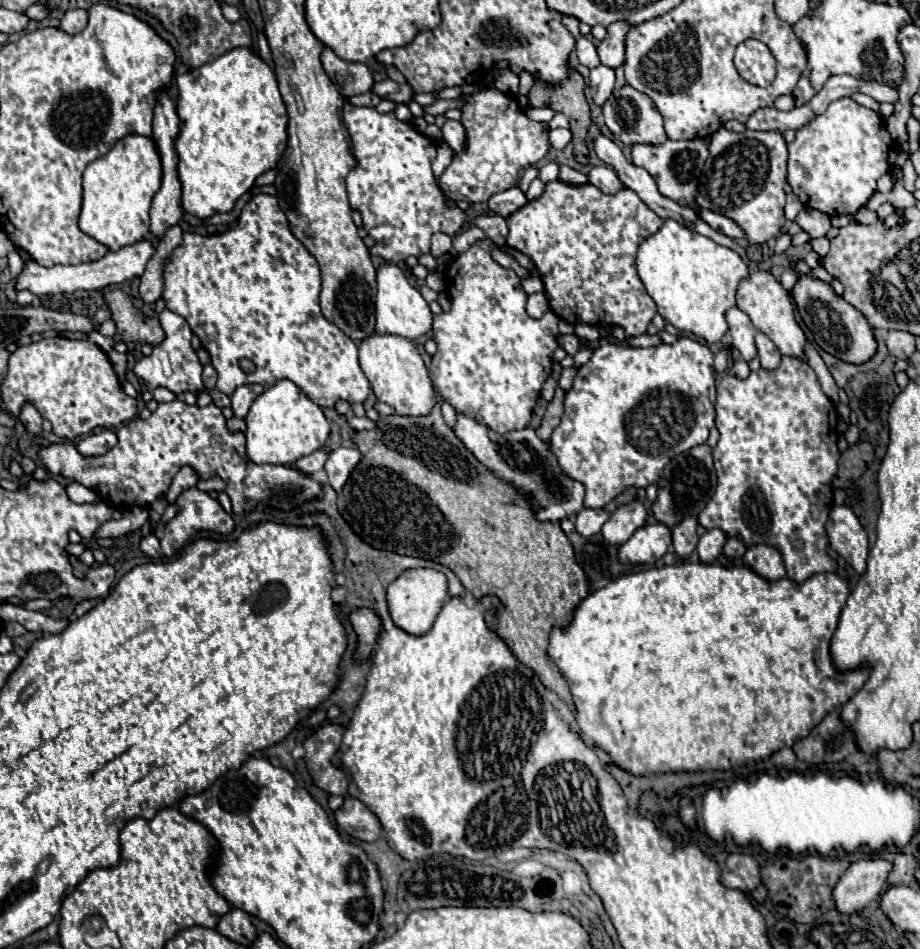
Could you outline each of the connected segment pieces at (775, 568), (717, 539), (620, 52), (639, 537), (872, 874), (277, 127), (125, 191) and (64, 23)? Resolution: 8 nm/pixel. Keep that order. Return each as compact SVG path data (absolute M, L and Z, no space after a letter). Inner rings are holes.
M756 545L750 547L744 555L744 563L756 571L760 577L768 581L778 581L786 577L786 569L782 563L782 555L770 545Z
M710 529L710 531L706 531L706 533L700 537L698 547L696 547L700 561L702 561L702 563L714 563L714 561L720 557L720 553L722 553L724 543L726 543L726 535L724 535L720 529Z
M618 21L606 27L606 37L596 47L602 65L616 69L624 63L624 37L628 29L630 25L624 21Z
M654 523L640 527L624 545L620 545L618 557L622 563L656 563L670 547L672 537L668 527Z
M862 859L850 865L834 887L834 901L840 913L854 913L876 901L886 887L892 861Z
M236 47L214 61L176 77L180 133L174 141L178 153L178 181L182 185L182 209L200 219L212 213L228 213L234 203L252 187L258 175L276 167L288 143L288 115L280 97L274 71L250 49Z
M126 135L116 141L116 145L100 159L92 161L82 177L84 201L80 213L80 229L104 243L112 251L138 243L148 235L150 227L150 205L152 197L160 189L162 165L160 153L152 137L144 135Z
M70 9L66 11L64 19L60 21L60 29L64 29L66 33L80 33L88 23L88 11L86 9Z

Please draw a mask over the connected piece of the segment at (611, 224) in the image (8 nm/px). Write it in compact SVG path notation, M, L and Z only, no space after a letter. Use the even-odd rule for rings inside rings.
M550 181L546 183L546 189L538 199L528 201L522 209L508 215L506 223L506 245L518 249L534 261L538 275L544 283L544 293L548 297L550 309L560 319L570 325L618 325L626 331L626 337L646 333L652 317L656 315L656 303L652 301L644 283L638 277L636 251L648 235L660 229L663 220L632 189L622 187L616 195L606 195L590 183L568 185L564 181Z

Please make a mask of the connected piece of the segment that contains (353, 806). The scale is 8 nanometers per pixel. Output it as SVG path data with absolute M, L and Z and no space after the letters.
M346 797L342 807L334 811L334 817L340 829L344 829L348 835L360 841L376 841L382 833L378 817L354 797Z

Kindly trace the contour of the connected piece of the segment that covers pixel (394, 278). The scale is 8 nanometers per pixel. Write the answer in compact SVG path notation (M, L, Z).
M382 263L378 269L378 297L376 297L376 333L400 335L410 341L432 331L432 311L424 297L410 285L402 269L394 263Z

